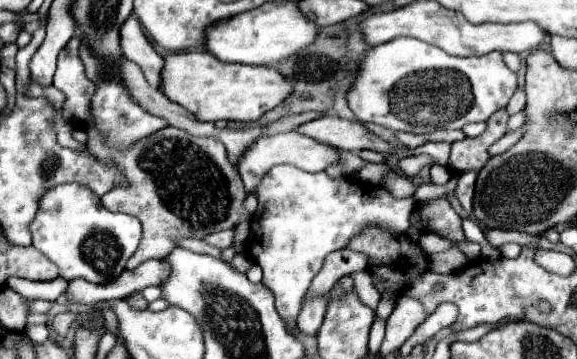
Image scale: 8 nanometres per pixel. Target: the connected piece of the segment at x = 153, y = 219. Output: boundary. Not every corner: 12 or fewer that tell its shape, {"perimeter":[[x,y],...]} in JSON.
{"perimeter":[[165,127],[89,149],[131,183],[101,197],[135,215],[127,270],[251,221],[225,145]]}

